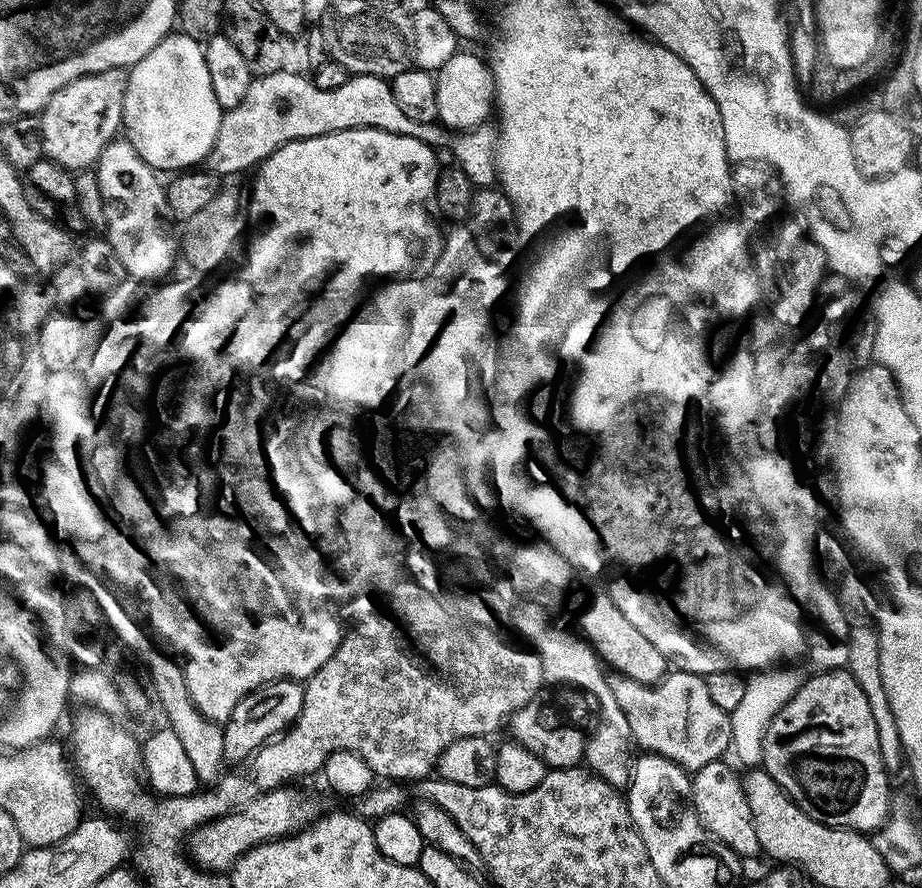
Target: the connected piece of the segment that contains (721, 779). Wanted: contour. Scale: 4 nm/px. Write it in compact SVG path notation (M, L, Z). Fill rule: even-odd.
M723 759L702 766L692 776L692 805L700 815L705 830L726 845L737 857L757 855L760 843L756 827L750 814L750 806L746 802L744 786L739 775L732 773L732 768L724 764Z

